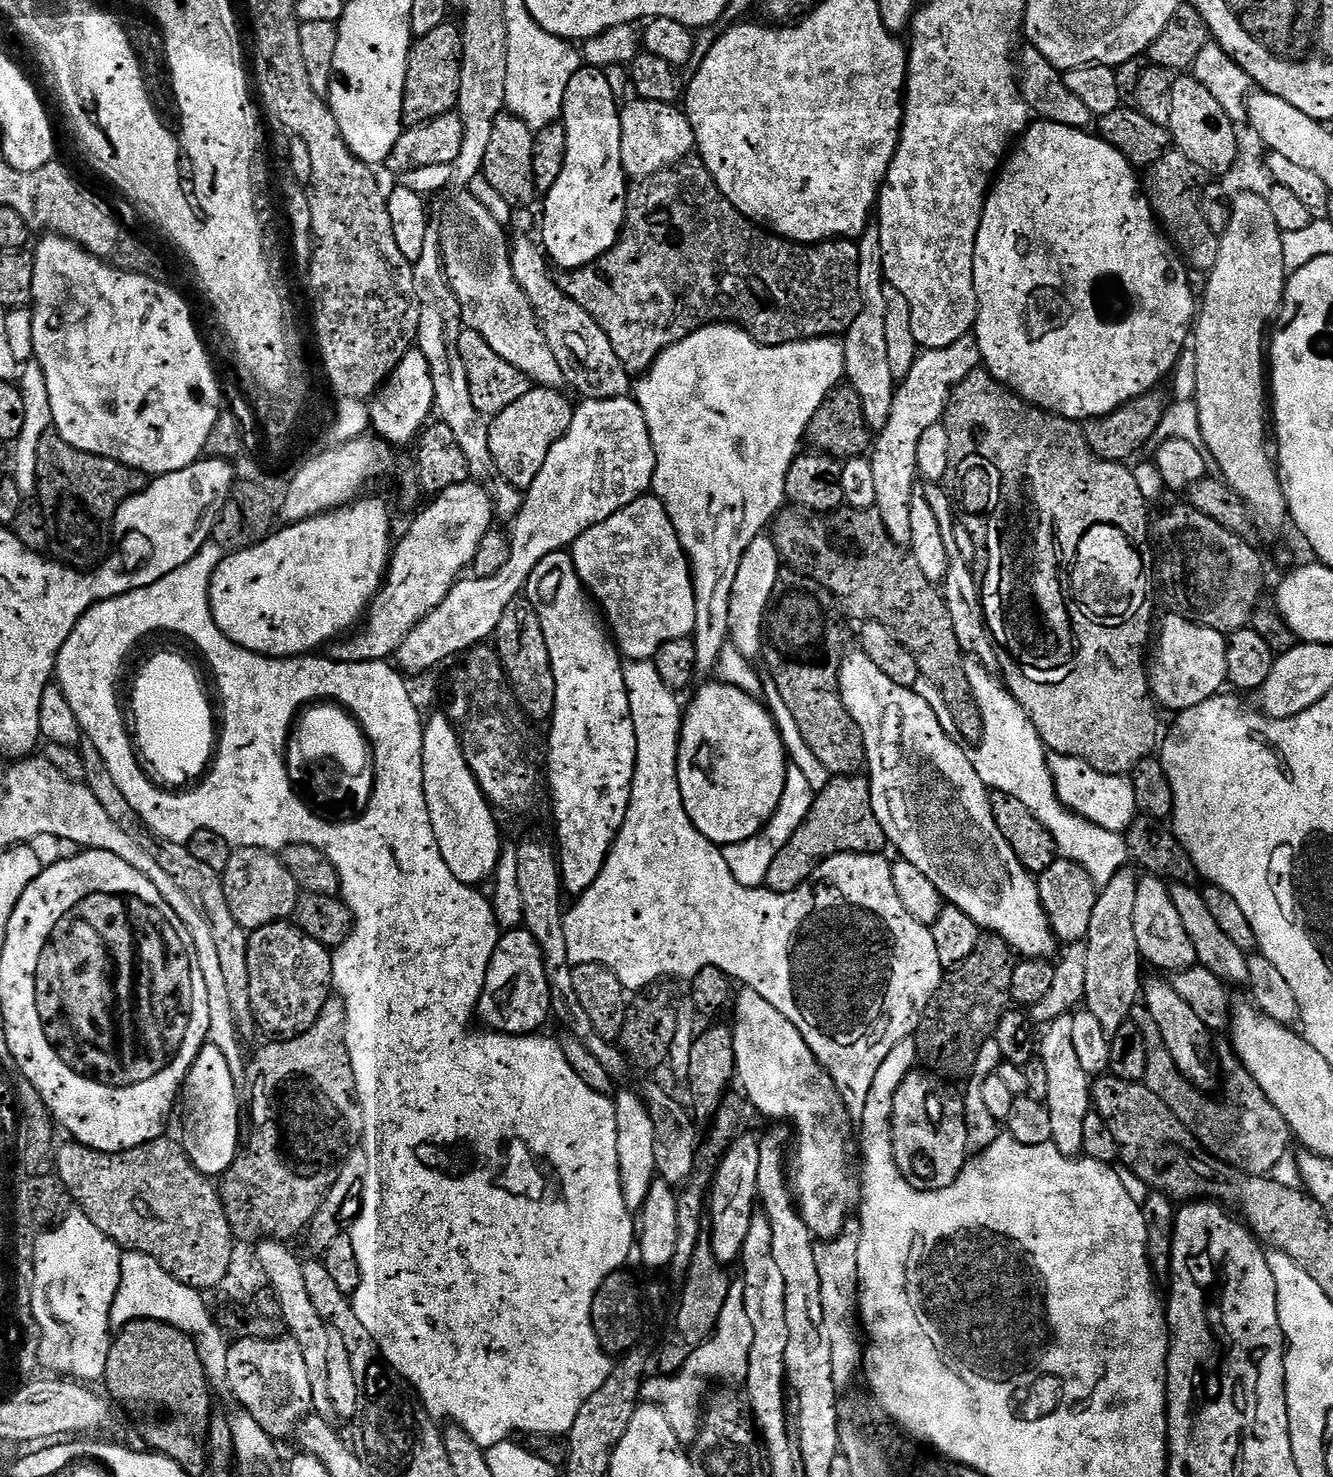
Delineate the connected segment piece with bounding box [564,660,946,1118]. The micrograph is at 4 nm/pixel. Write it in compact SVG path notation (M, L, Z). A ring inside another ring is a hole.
M628 660L624 665L624 681L630 698L634 734L638 742L636 773L632 779L632 797L628 803L626 818L622 822L611 850L608 851L608 857L598 878L594 878L591 886L573 903L576 905L573 908L571 905L565 911L567 961L573 967L598 964L610 969L628 992L645 991L659 980L672 978L668 976L691 980L706 966L722 970L727 976L732 977L733 981L762 994L762 998L766 998L766 1002L770 1002L770 1006L774 1006L778 1014L783 1014L784 1017L790 1018L790 1022L794 1022L798 1034L802 1034L814 1058L818 1058L818 1062L830 1074L834 1086L838 1086L838 1094L842 1094L842 1102L846 1106L848 1115L858 1118L862 1110L866 1110L866 1098L870 1094L870 1086L874 1086L874 1074L878 1074L878 1066L886 1062L886 1054L890 1054L890 1050L898 1046L898 1042L909 1039L915 1033L916 1027L920 1024L921 1014L926 1010L930 998L936 993L940 981L946 975L945 968L938 960L938 951L934 944L931 927L910 918L910 914L906 914L906 906L902 906L902 898L898 898L898 890L894 890L892 864L884 854L832 856L829 860L823 860L814 870L814 874L810 874L810 878L806 878L806 882L799 884L792 892L769 892L764 886L759 888L742 886L742 882L738 882L738 878L730 874L730 866L726 866L726 858L721 845L711 844L694 826L694 822L690 822L690 814L686 814L676 769L680 753L680 725L682 723L682 704L680 708L679 702L676 701L679 700L677 693L671 692L666 682L662 682L662 677L658 675L658 670L652 660ZM620 892L648 892L644 896L648 904L620 904Z

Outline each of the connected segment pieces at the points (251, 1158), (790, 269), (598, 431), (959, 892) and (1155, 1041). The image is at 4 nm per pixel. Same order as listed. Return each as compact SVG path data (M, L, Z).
M330 998L326 1006L322 1006L322 1014L302 1035L293 1040L277 1040L265 1043L265 1048L256 1052L256 1057L250 1060L250 1085L252 1084L252 1129L247 1129L246 1139L236 1153L236 1160L224 1173L218 1184L220 1201L224 1203L226 1218L232 1224L232 1234L237 1241L259 1242L265 1240L278 1240L292 1242L296 1235L307 1229L318 1208L322 1206L324 1196L334 1186L339 1178L347 1156L361 1143L364 1135L364 1115L360 1109L360 1100L356 1096L356 1083L354 1082L354 1066L350 1066L350 1050L346 1050L346 1006L338 998Z
M689 158L681 160L679 164L675 164L664 172L635 181L628 189L624 229L620 231L620 237L617 238L614 247L586 266L565 271L559 277L558 283L570 299L578 302L578 306L582 306L582 310L586 310L586 314L590 314L594 322L602 326L602 330L610 338L610 346L614 346L614 354L618 354L618 362L622 362L622 366L626 366L630 374L643 374L671 344L677 344L679 340L686 338L689 332L693 331L694 324L688 321L688 308L700 308L703 304L705 304L705 314L712 316L708 318L716 322L731 322L743 328L759 344L793 344L799 340L839 337L848 331L849 326L859 314L858 264L859 246L851 239L824 240L820 244L796 244L793 240L785 240L783 236L769 234L760 225L746 219L724 197L703 160Z
M628 396L609 400L581 399L579 403L575 405L570 430L566 430L566 434L562 434L562 438L550 446L550 454L546 454L546 463L542 470L538 470L538 478L534 478L532 485L524 492L522 510L511 521L512 545L506 566L502 566L502 570L493 576L476 576L472 580L461 578L456 581L450 594L446 594L442 606L434 609L414 631L406 634L398 653L399 667L405 673L436 668L443 660L459 652L467 653L476 645L491 641L498 630L498 622L502 622L506 606L510 606L510 602L514 602L527 589L528 576L534 574L534 566L538 566L546 554L571 549L572 544L582 538L582 534L586 534L586 530L606 522L606 518L618 514L618 510L630 506L630 502L639 496L649 495L656 469L656 455L639 404Z
M859 650L849 651L840 663L840 697L864 739L872 805L885 841L891 847L893 844L903 859L930 878L932 885L951 907L962 910L962 914L970 914L985 933L1003 938L1017 957L1030 960L1055 957L1058 941L1039 900L1037 877L1024 869L1022 862L1018 862L1018 854L1010 850L1010 842L1002 838L1002 830L998 830L998 822L994 822L994 814L990 810L990 789L971 765L968 752L941 724L937 709L920 697L916 690L890 682L890 678L886 678L886 674L870 662L867 654Z
M1143 1006L1133 1008L1131 1019L1142 1032L1145 1039L1146 1050L1146 1074L1142 1081L1147 1088L1154 1090L1166 1106L1194 1134L1194 1138L1200 1143L1205 1152L1209 1152L1214 1158L1218 1158L1225 1166L1237 1168L1245 1172L1247 1176L1268 1176L1275 1173L1278 1162L1289 1155L1291 1144L1294 1144L1292 1128L1278 1114L1278 1106L1262 1094L1262 1090L1251 1082L1245 1083L1244 1108L1240 1104L1223 1104L1220 1100L1211 1100L1207 1091L1195 1088L1186 1077L1180 1073L1174 1058L1170 1058L1170 1050L1166 1050L1166 1042L1162 1042L1162 1034L1158 1030L1158 1022L1150 1018L1148 1009Z

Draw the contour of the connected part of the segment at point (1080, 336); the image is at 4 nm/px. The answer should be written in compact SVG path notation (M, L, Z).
M1037 119L1029 123L995 177L988 198L984 201L984 213L978 226L974 246L974 286L978 298L974 335L980 347L981 361L986 368L988 364L991 375L999 384L1005 384L1029 404L1035 404L1046 412L1080 422L1110 414L1134 398L1153 391L1159 385L1156 383L1173 371L1180 353L1189 343L1198 315L1198 300L1192 294L1188 273L1189 269L1180 253L1158 227L1158 221L1144 196L1137 169L1130 161L1117 148L1091 131Z

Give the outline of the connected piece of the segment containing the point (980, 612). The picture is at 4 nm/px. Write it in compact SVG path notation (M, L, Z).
M932 482L927 487L928 489L923 489L922 495L926 502L929 503L929 508L932 509L938 520L938 527L942 532L946 554L949 558L949 566L942 581L942 591L944 593L944 601L946 602L946 610L950 610L950 618L954 622L954 635L958 638L958 646L963 650L965 657L977 660L988 669L999 669L1002 660L996 657L998 648L993 641L992 633L988 630L988 623L984 617L984 607L980 601L981 581L974 578L970 561L962 558L962 550L958 550L958 541L954 538L958 521L956 521L955 514L952 513L952 504L954 508L953 497L939 483Z

